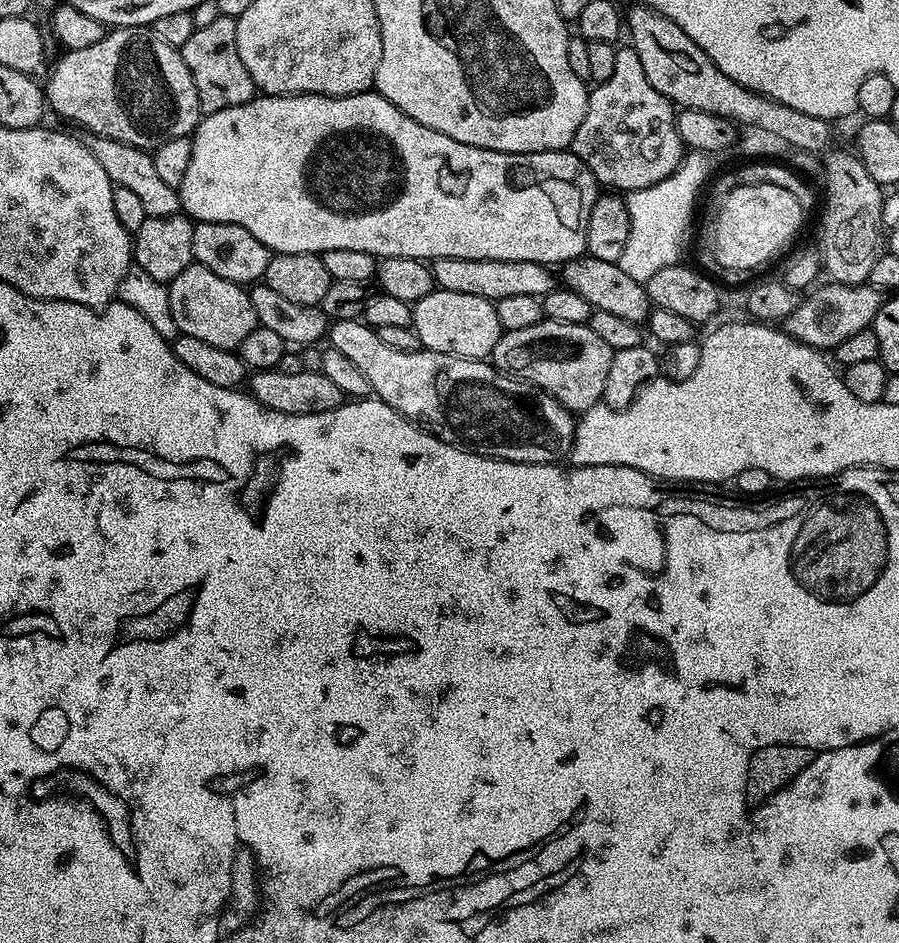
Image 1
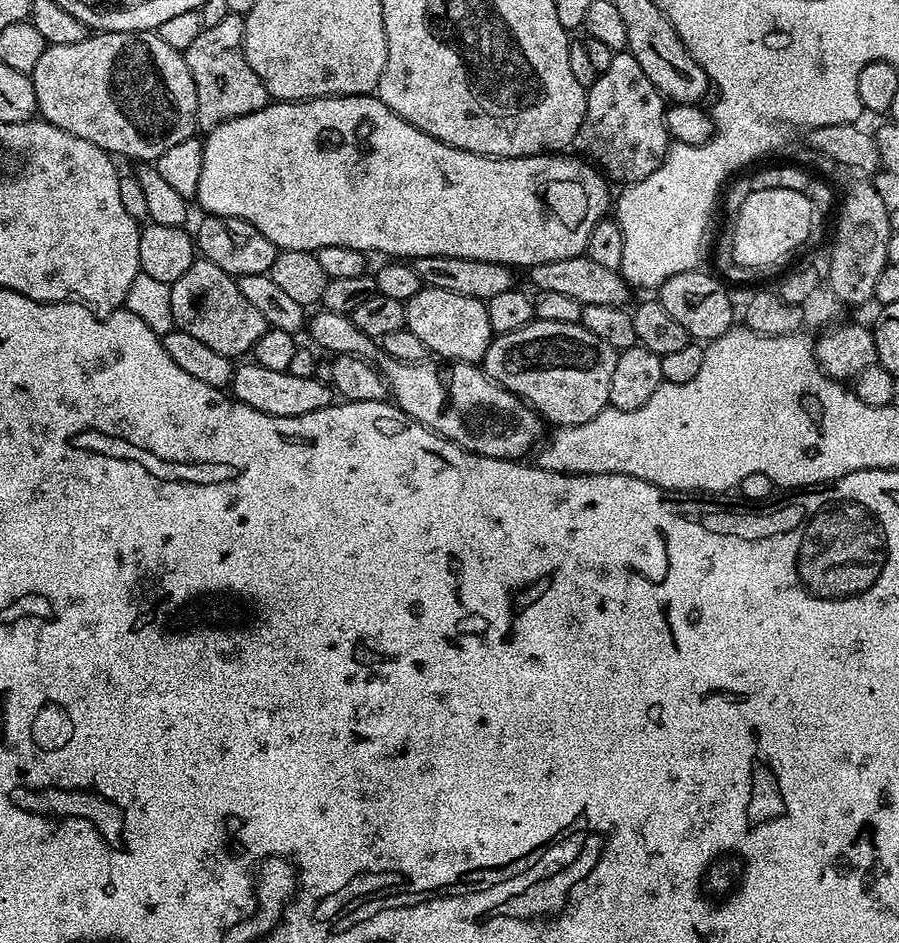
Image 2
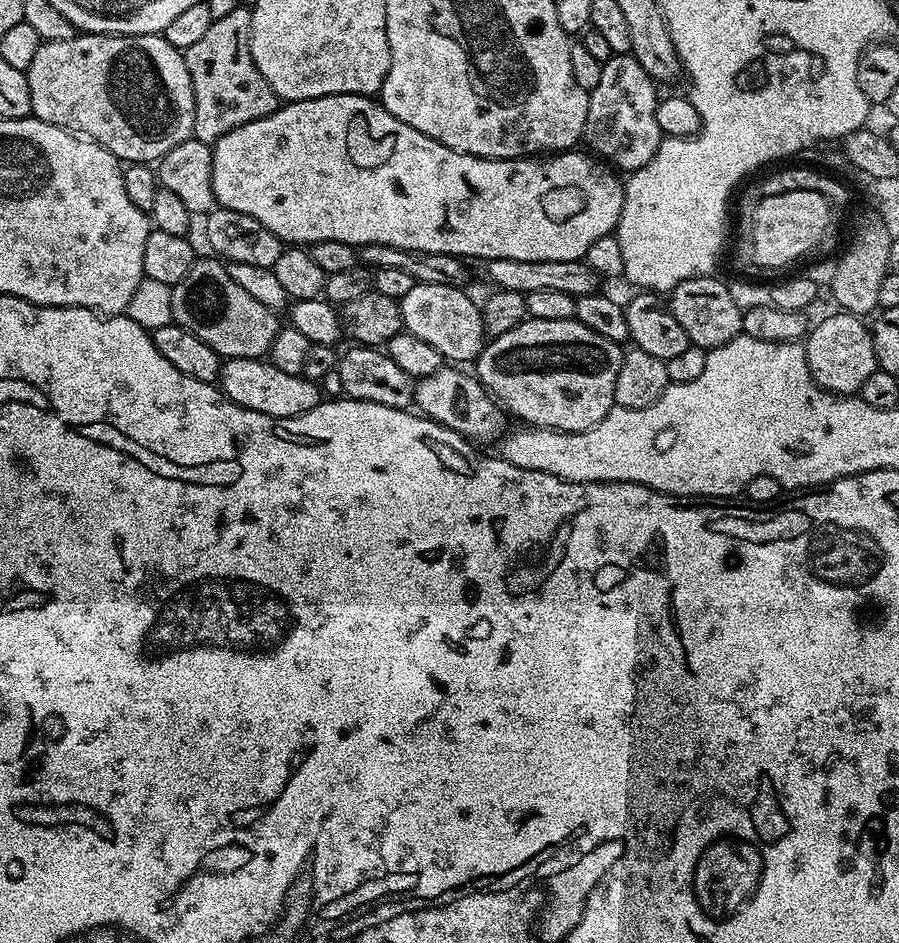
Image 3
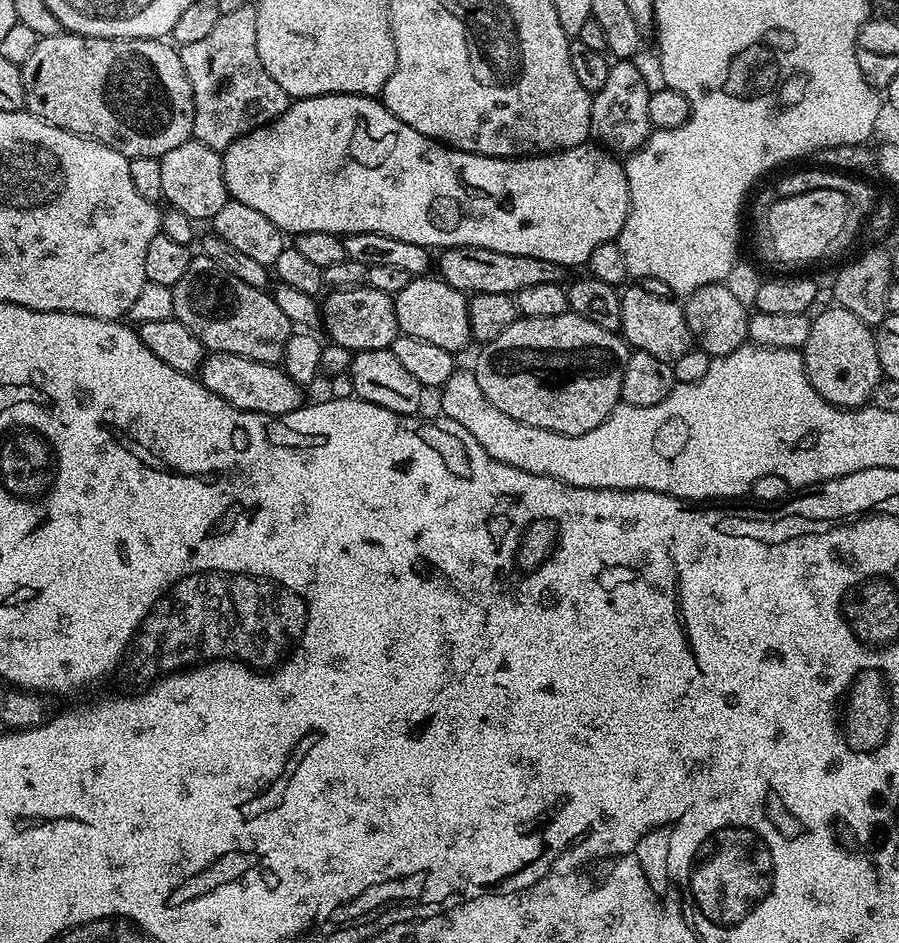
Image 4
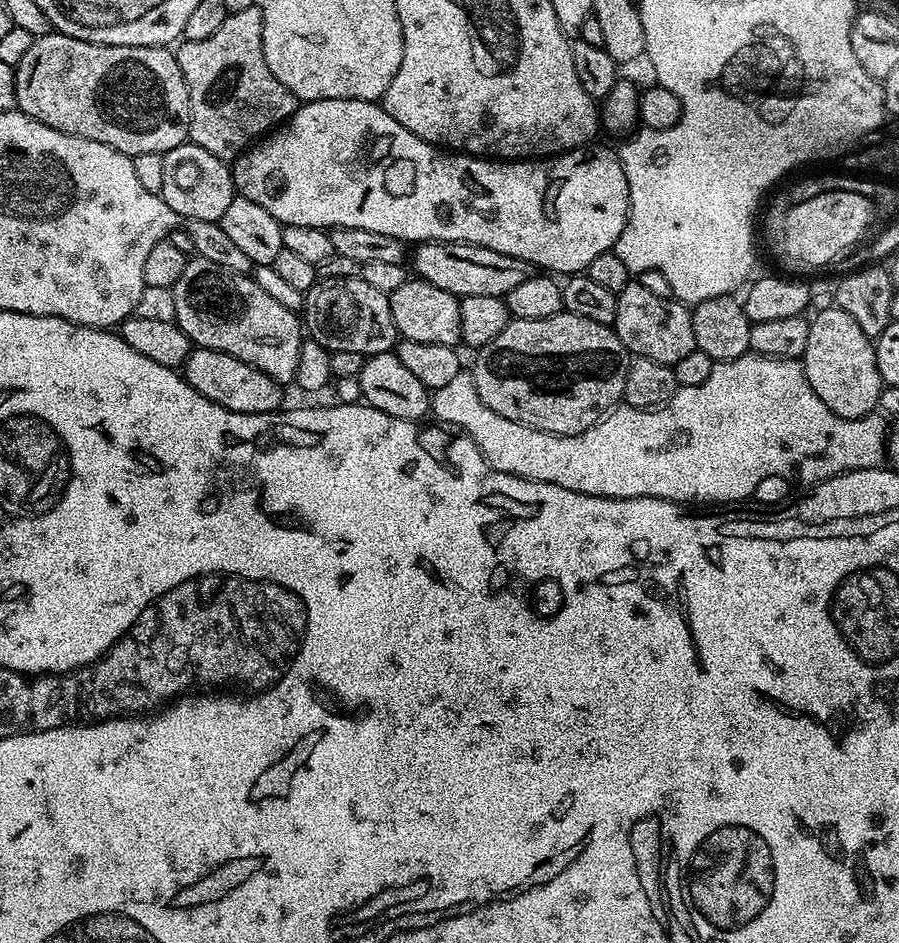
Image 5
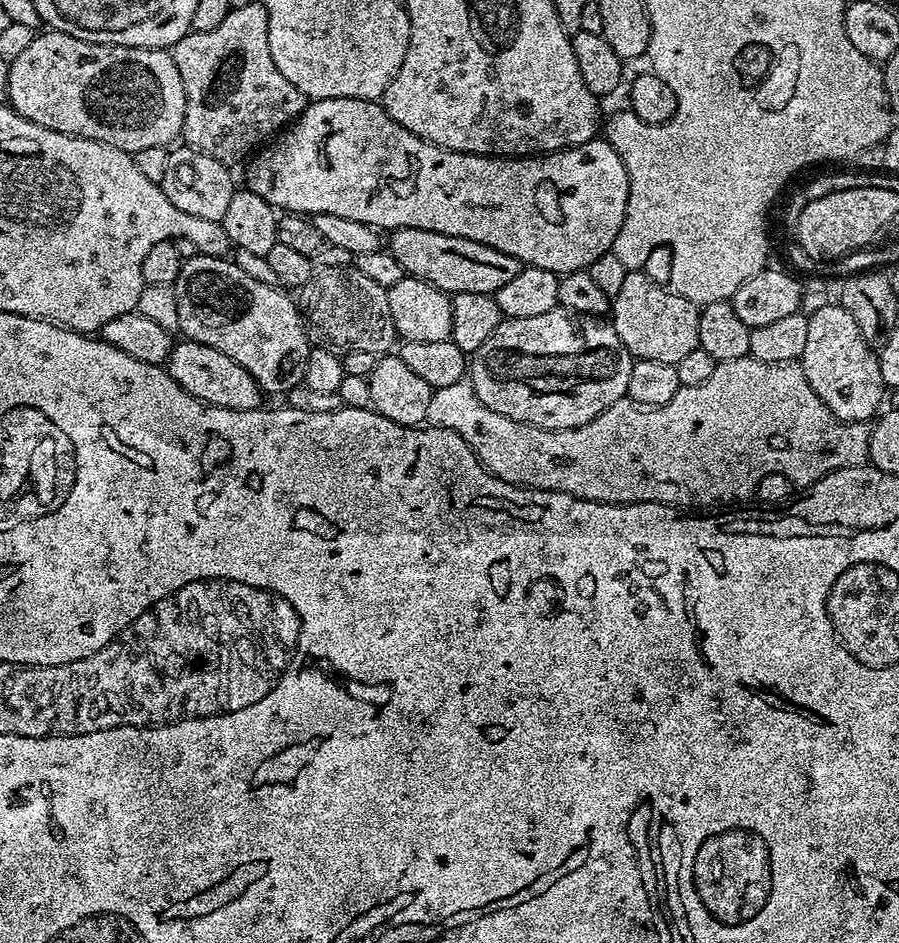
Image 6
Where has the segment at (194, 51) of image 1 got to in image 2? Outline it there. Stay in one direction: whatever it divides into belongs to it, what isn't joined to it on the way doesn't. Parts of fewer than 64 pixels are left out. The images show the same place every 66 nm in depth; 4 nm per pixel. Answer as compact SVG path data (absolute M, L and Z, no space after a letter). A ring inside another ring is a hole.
M230 14L222 18L222 22L204 28L182 55L194 78L196 122L201 129L211 130L230 118L254 114L254 110L262 110L270 102L262 78L258 78L258 74L250 70L250 62L246 62L243 15Z

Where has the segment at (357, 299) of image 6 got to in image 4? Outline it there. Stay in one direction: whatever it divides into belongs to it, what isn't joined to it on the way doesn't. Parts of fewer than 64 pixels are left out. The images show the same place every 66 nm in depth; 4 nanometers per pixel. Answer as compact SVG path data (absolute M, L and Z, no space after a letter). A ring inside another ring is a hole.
M367 286L358 288L338 288L327 293L328 297L320 304L320 319L323 335L331 343L350 350L353 354L362 350L382 350L391 348L394 338L401 335L398 326L395 299L382 290Z

